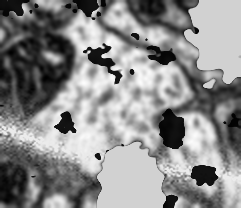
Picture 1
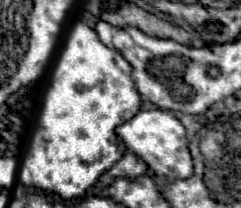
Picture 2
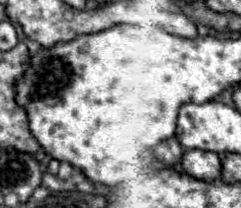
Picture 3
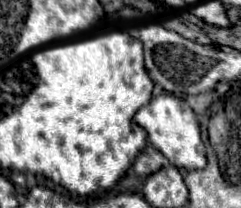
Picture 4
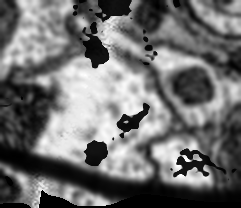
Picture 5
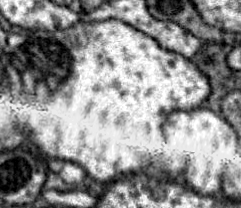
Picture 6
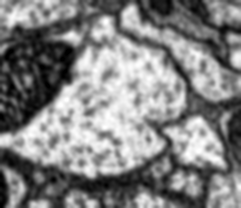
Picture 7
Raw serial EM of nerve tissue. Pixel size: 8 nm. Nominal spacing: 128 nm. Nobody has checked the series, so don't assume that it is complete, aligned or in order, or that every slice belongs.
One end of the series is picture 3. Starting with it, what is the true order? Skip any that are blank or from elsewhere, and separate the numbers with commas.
3, 6, 1, 7, 5, 4, 2

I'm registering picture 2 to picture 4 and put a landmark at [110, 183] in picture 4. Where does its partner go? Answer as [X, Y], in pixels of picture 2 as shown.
[94, 180]

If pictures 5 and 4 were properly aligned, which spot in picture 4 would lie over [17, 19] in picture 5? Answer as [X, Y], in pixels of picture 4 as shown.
[33, 6]

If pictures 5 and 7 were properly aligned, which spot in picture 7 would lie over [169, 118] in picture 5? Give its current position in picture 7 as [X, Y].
[174, 103]

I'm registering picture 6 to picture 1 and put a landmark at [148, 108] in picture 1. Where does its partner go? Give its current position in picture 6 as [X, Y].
[147, 112]

